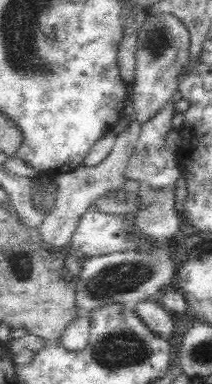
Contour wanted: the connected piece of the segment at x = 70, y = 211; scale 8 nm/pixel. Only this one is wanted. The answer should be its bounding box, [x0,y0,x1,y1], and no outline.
[39,114,141,248]

